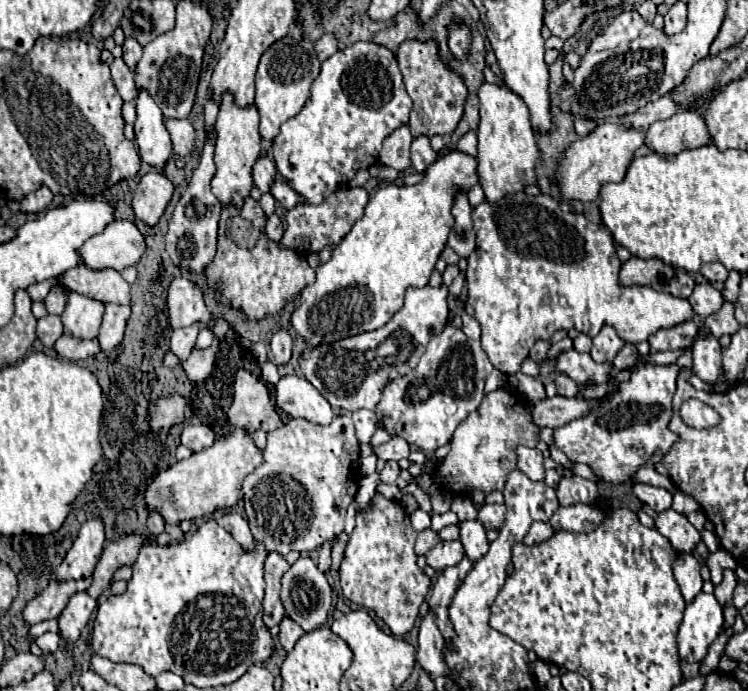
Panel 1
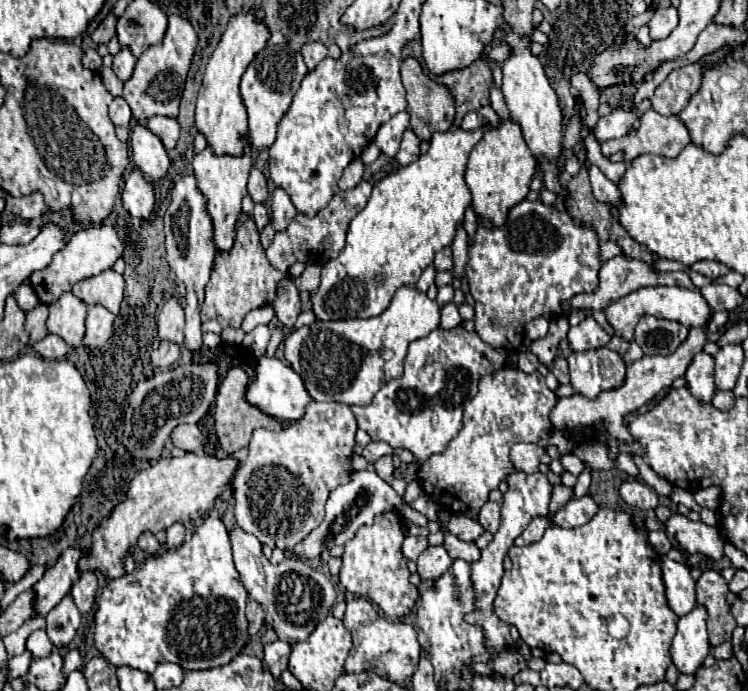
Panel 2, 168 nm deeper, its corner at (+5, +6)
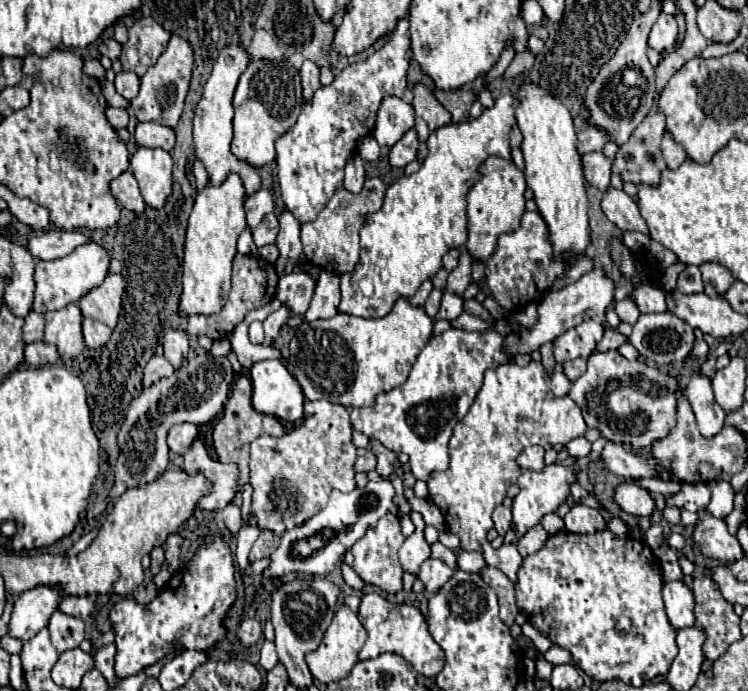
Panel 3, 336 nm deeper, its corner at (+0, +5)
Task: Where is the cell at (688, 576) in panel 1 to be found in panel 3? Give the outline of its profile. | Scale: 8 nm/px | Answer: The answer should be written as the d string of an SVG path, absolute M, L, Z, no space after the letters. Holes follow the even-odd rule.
M683 581L665 583L663 585L663 601L665 601L669 623L675 631L691 627L695 623L695 615L693 615L695 599L691 595L691 589Z

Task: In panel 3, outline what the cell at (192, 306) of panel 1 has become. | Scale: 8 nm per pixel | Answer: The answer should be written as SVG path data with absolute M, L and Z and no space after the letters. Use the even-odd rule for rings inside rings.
M181 329L167 331L163 337L163 349L165 349L165 359L173 365L173 369L179 369L181 363L187 359L187 351L189 351L187 333Z

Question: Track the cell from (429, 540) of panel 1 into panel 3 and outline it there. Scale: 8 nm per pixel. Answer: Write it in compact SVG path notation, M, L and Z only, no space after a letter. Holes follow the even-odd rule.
M421 519L415 525L415 533L411 537L407 537L399 549L399 563L401 563L403 571L413 573L413 575L419 573L421 563L425 559L429 559L429 553L431 553L431 547L423 537L423 529L425 529L425 523Z

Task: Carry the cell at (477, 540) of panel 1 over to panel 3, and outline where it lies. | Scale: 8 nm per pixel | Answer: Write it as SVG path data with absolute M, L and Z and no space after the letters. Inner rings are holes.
M461 551L457 557L457 567L463 571L469 571L469 573L479 573L485 565L487 563L485 563L483 555L475 553L475 551Z

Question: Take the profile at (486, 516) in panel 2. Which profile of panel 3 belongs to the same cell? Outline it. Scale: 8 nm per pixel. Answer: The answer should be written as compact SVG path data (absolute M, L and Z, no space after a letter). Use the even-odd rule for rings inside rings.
M499 505L499 507L493 511L493 523L495 523L497 533L499 533L501 537L505 537L505 533L513 527L513 515L511 515L511 509Z

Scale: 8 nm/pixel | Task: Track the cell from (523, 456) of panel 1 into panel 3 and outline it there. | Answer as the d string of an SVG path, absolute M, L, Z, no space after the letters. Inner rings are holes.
M527 447L519 457L517 457L517 465L521 469L529 469L529 471L541 471L545 467L543 463L543 453L545 449L543 447Z

